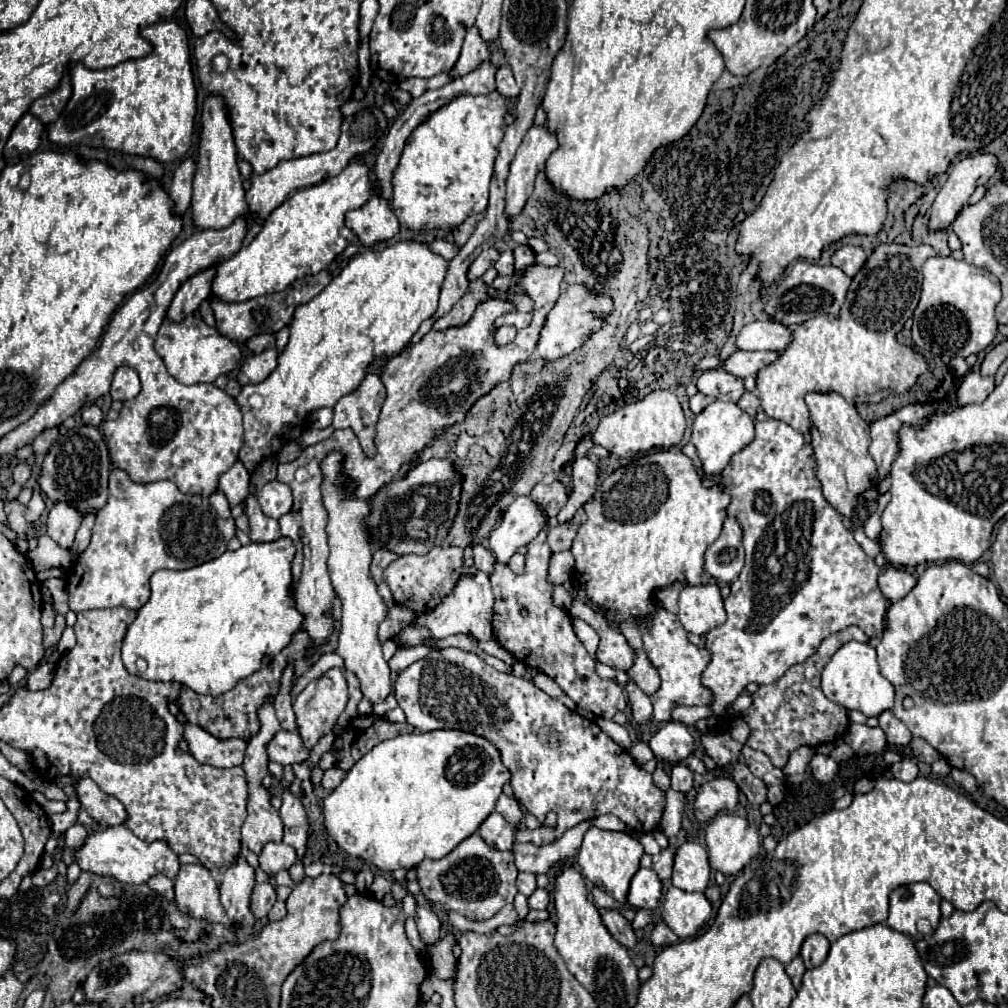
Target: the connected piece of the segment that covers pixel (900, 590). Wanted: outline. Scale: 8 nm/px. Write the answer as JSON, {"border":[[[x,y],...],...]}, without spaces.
{"border":[[[889,567],[885,573],[879,575],[879,589],[889,601],[903,599],[917,583],[917,577],[905,569]]]}

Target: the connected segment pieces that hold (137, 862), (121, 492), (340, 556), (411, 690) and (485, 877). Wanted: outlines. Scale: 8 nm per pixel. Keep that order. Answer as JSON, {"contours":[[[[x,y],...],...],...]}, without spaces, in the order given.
{"contours":[[[[125,825],[107,827],[91,833],[81,847],[79,853],[75,853],[75,859],[83,871],[91,871],[97,875],[111,875],[121,883],[147,883],[153,875],[163,873],[169,879],[177,877],[179,871],[179,857],[177,853],[167,845],[167,841],[141,841],[137,835],[133,835]]],[[[113,469],[109,477],[109,501],[97,513],[91,545],[81,553],[79,561],[67,571],[65,585],[69,591],[71,611],[105,609],[105,607],[125,607],[141,609],[149,599],[149,579],[159,569],[189,569],[211,561],[227,551],[227,541],[235,537],[235,521],[231,519],[231,509],[223,493],[213,493],[211,497],[185,495],[171,481],[155,483],[133,483],[125,471]]],[[[337,451],[329,453],[323,463],[323,503],[329,513],[327,535],[329,535],[329,575],[337,597],[343,603],[343,617],[341,617],[341,635],[337,653],[345,661],[345,669],[353,671],[361,681],[361,693],[371,703],[381,703],[391,693],[391,677],[389,665],[383,659],[381,645],[377,639],[377,627],[387,615],[387,607],[377,593],[375,581],[369,577],[369,563],[371,563],[371,543],[367,529],[363,525],[365,517],[369,515],[369,505],[363,499],[353,497],[353,485],[341,473],[343,455]]],[[[445,647],[433,651],[425,659],[415,661],[407,669],[399,671],[399,677],[395,681],[395,697],[399,707],[407,715],[407,723],[413,725],[417,731],[461,729],[493,741],[501,751],[505,767],[513,775],[511,787],[515,791],[517,801],[541,821],[547,817],[549,811],[557,813],[555,829],[539,827],[531,831],[527,827],[519,827],[515,835],[515,841],[519,843],[525,841],[535,845],[553,843],[567,829],[575,827],[583,819],[593,819],[603,813],[613,813],[629,829],[637,833],[647,833],[659,827],[665,807],[665,793],[653,785],[653,777],[647,771],[643,771],[627,751],[623,751],[615,741],[611,741],[595,723],[567,709],[561,701],[549,697],[547,693],[537,689],[531,681],[499,673],[471,651]]],[[[477,833],[461,841],[443,859],[423,859],[413,869],[417,873],[415,879],[421,887],[423,897],[437,911],[457,911],[459,915],[465,915],[473,921],[485,921],[493,917],[507,903],[507,895],[509,903],[513,903],[513,897],[517,895],[517,869],[513,863],[513,853],[489,847]]]]}

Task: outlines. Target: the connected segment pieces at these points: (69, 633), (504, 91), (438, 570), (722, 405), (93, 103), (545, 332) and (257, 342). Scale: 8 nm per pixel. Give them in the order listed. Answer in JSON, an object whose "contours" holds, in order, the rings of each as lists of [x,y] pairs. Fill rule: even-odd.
{"contours":[[[[67,627],[65,633],[63,633],[63,639],[57,645],[57,651],[59,653],[65,653],[65,651],[69,651],[73,647],[75,647],[75,633],[73,633],[73,627]]],[[[501,65],[497,69],[497,91],[503,97],[517,97],[519,95],[519,87],[517,87],[515,77],[507,65]]],[[[435,547],[431,549],[427,555],[403,555],[399,559],[395,559],[385,571],[383,571],[383,579],[389,585],[393,599],[399,607],[411,609],[417,615],[435,609],[443,597],[447,597],[453,587],[457,585],[459,577],[463,575],[475,575],[477,567],[471,565],[467,567],[463,561],[463,549],[461,547]]],[[[715,401],[695,417],[691,443],[697,449],[705,475],[719,475],[729,463],[731,455],[739,453],[743,447],[747,447],[753,441],[753,435],[755,435],[755,421],[747,413],[743,413],[737,407],[737,403]]],[[[175,21],[153,23],[141,35],[153,45],[153,51],[145,57],[101,71],[87,69],[83,63],[73,65],[71,99],[61,117],[47,127],[53,143],[63,147],[85,143],[119,149],[123,153],[153,157],[161,163],[181,159],[189,151],[197,113],[189,37]]],[[[569,285],[561,295],[559,301],[553,305],[551,313],[547,313],[547,321],[541,329],[541,337],[537,343],[537,353],[543,359],[559,359],[571,351],[575,351],[579,345],[587,341],[587,335],[603,327],[605,315],[609,315],[613,309],[613,303],[607,295],[593,295],[593,291],[585,285]]],[[[255,335],[247,341],[247,347],[253,351],[253,353],[261,353],[265,349],[275,349],[275,335]]]]}

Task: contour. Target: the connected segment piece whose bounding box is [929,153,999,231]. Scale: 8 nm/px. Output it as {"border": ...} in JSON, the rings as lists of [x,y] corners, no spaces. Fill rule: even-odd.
{"border":[[[967,153],[961,155],[961,159],[953,165],[953,171],[949,173],[949,179],[945,181],[945,185],[941,187],[933,207],[931,207],[931,217],[929,217],[929,231],[943,231],[949,229],[949,225],[953,223],[953,219],[961,213],[963,205],[967,203],[967,199],[971,197],[971,193],[975,191],[977,185],[985,185],[993,173],[997,171],[997,157],[991,153]]]}

